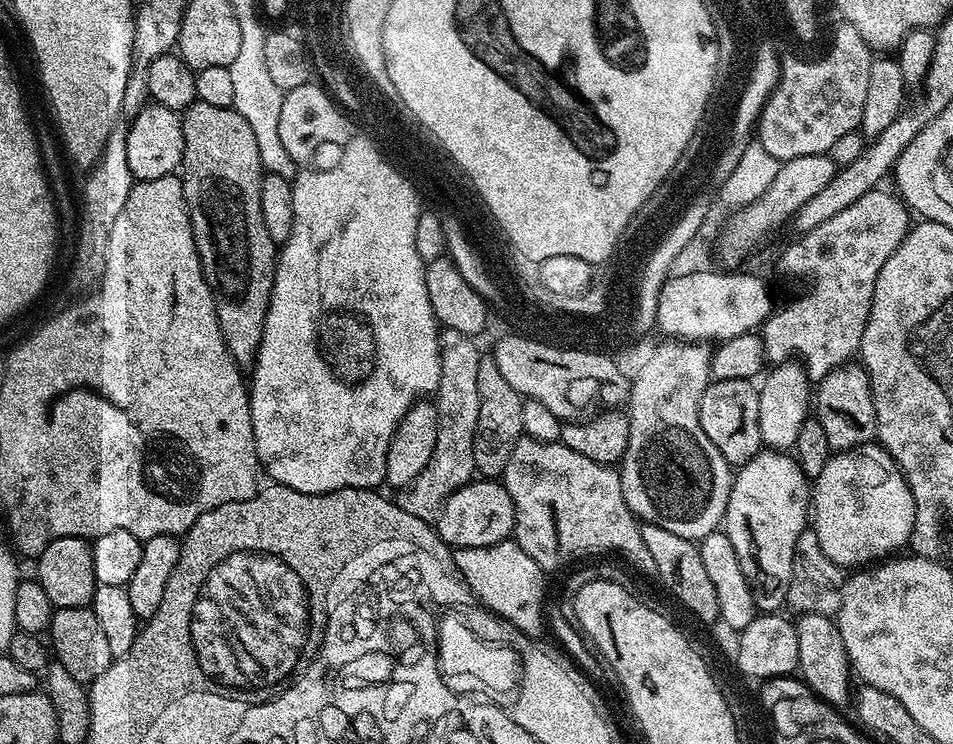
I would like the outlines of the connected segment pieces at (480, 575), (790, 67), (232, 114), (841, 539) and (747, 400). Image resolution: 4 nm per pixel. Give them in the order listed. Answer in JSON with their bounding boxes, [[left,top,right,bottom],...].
[[452,538,546,638],[758,22,874,162],[182,100,278,366],[810,442,915,570],[698,380,762,465]]

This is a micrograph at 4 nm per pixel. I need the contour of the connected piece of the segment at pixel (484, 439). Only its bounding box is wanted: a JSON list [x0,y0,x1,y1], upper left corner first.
[474,354,525,478]

